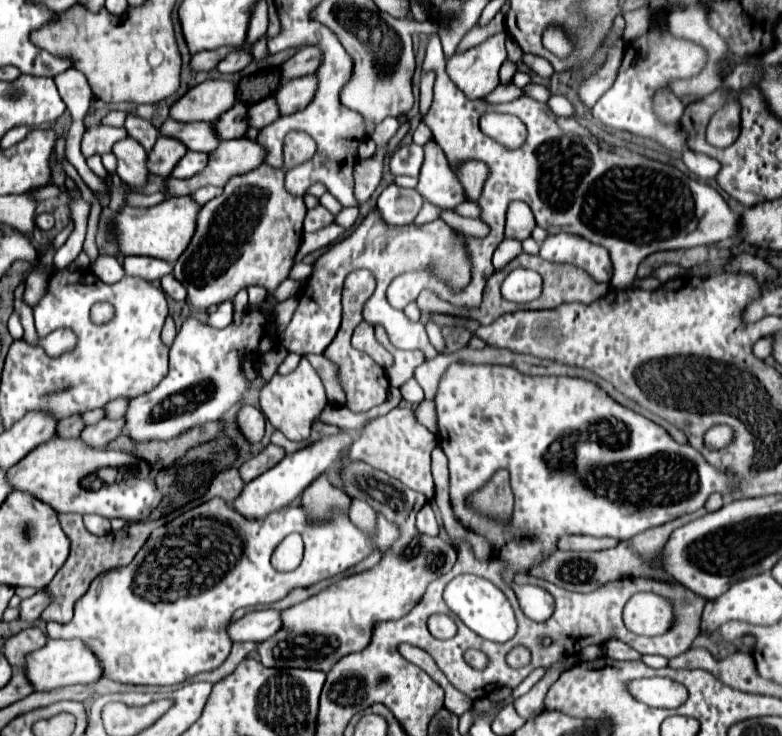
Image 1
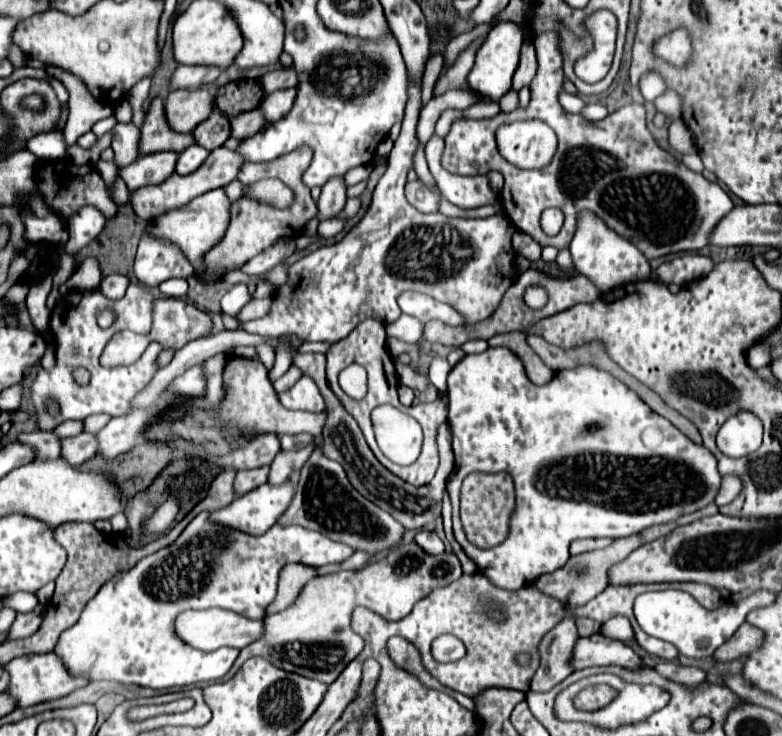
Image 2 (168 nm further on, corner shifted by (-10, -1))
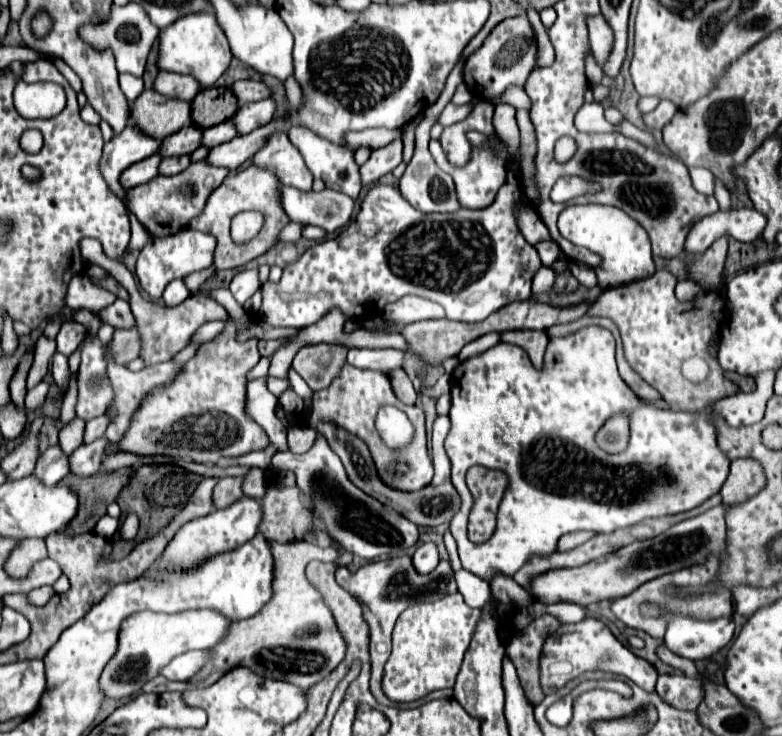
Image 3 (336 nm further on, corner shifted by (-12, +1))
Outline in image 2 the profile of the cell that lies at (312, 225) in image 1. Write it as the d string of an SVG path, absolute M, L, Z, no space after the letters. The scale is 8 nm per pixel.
M330 179L322 187L322 195L318 199L318 221L328 221L340 215L346 205L346 185L342 179Z

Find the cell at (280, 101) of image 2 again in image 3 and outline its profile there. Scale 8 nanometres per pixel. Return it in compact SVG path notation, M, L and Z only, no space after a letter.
M272 99L246 103L246 105L240 105L240 109L236 109L236 117L232 117L232 123L236 125L238 135L246 135L246 133L270 123L272 113L274 113Z

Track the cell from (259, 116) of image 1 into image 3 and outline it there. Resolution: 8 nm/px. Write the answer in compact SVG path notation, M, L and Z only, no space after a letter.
M224 121L220 125L214 125L214 127L208 127L204 129L204 137L202 137L202 145L204 147L216 147L220 143L226 143L230 141L232 137L236 137L236 129L230 121Z

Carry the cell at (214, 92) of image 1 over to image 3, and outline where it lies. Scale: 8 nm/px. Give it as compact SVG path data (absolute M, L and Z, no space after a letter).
M152 89L142 91L132 103L132 123L148 137L164 139L190 125L190 103L168 99Z

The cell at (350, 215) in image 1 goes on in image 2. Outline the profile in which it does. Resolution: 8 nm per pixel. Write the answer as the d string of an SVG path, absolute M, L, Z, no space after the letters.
M330 219L330 221L322 221L320 227L318 227L318 233L320 233L322 237L326 237L326 239L336 237L336 235L346 227L346 223L348 223L348 219Z

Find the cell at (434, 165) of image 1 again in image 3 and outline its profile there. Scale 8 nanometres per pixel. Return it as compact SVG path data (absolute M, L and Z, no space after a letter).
M500 135L488 137L488 143L484 147L472 147L472 157L470 157L468 165L464 165L464 167L450 165L436 139L430 141L430 153L432 153L434 161L438 163L438 167L452 175L452 179L456 183L456 193L458 193L460 205L466 209L484 209L484 207L492 205L498 189L506 183L506 169L510 163L510 153L508 153L506 143L500 139Z

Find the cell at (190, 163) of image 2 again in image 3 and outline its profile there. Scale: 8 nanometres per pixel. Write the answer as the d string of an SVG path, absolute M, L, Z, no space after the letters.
M190 155L168 157L160 163L160 175L176 175L176 173L184 171L188 165L190 165Z

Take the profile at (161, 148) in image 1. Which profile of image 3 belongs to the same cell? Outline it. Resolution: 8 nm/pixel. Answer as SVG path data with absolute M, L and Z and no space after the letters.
M152 155L152 157L146 157L144 161L138 161L136 165L130 165L120 175L120 185L124 185L128 189L128 187L136 187L136 185L142 185L142 183L154 179L158 175L160 161L162 161L160 155Z

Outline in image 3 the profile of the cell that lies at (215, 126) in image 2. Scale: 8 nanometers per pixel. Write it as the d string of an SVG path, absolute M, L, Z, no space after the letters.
M188 125L170 137L162 139L160 145L160 155L162 157L180 157L180 155L190 155L194 149L200 147L202 139L202 129L196 125Z

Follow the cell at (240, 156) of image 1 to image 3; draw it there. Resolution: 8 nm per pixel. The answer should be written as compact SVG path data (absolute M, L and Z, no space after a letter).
M206 161L192 163L188 169L184 169L178 175L158 175L152 181L144 185L136 185L126 191L126 205L128 211L138 217L142 227L152 237L166 237L172 233L178 233L190 225L194 217L198 217L208 201L208 195L220 187L224 177L228 175L228 169L224 167L212 167Z

